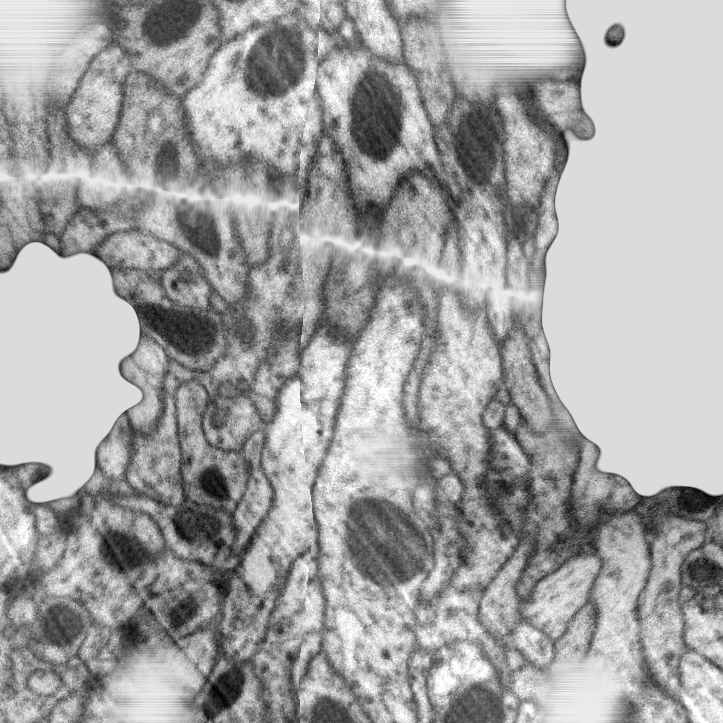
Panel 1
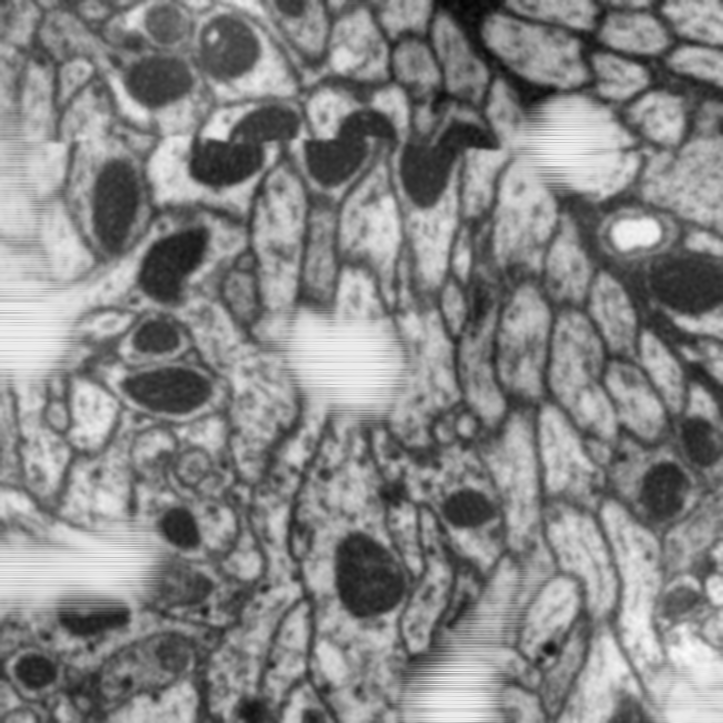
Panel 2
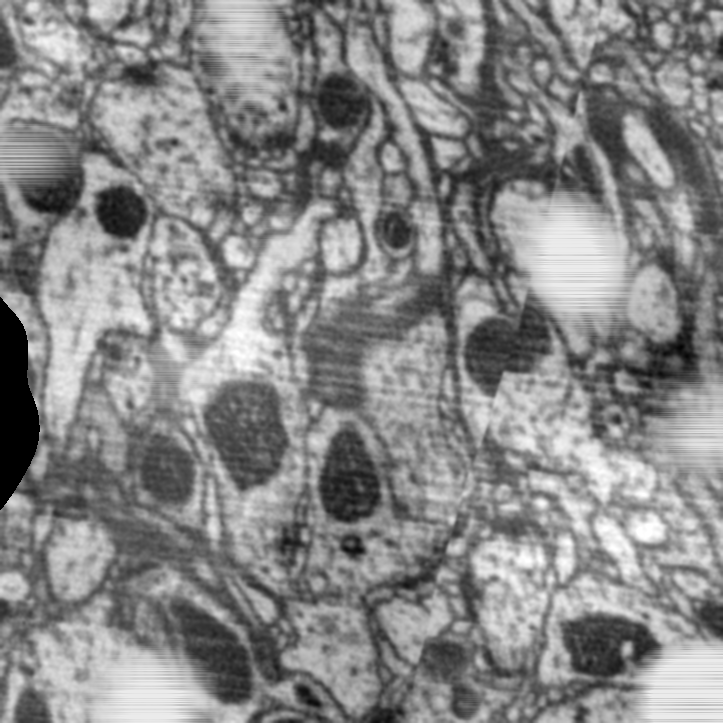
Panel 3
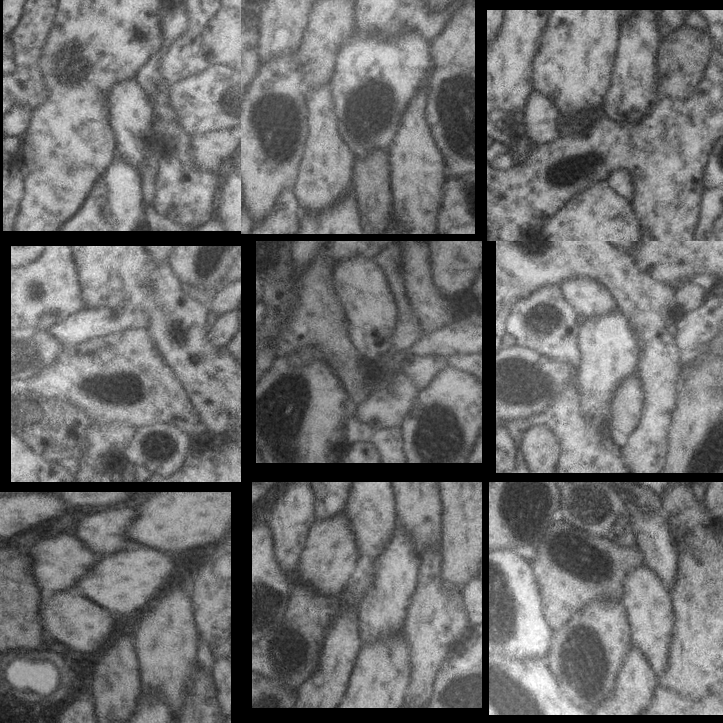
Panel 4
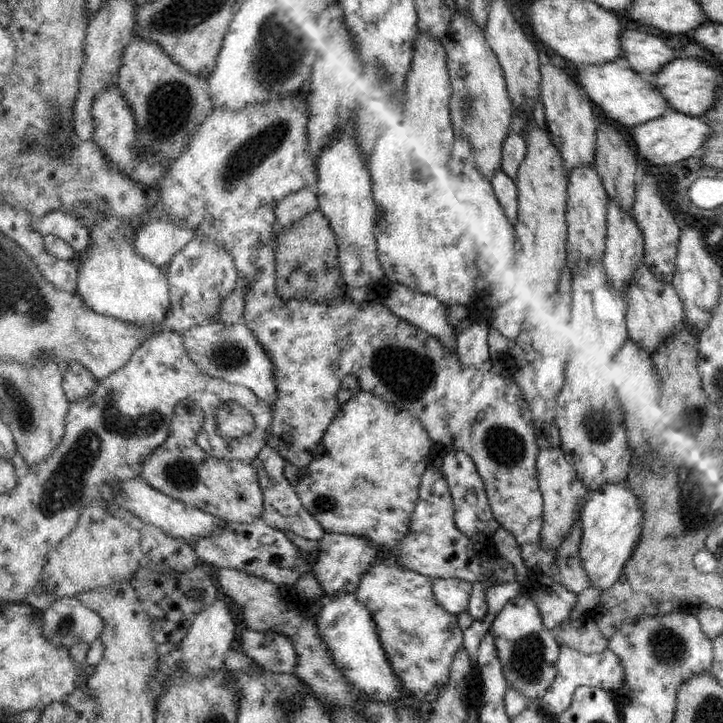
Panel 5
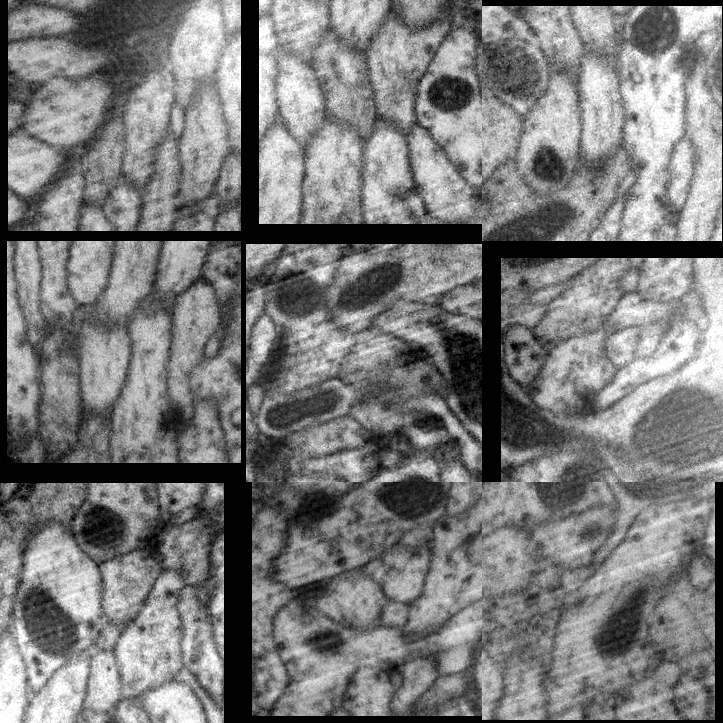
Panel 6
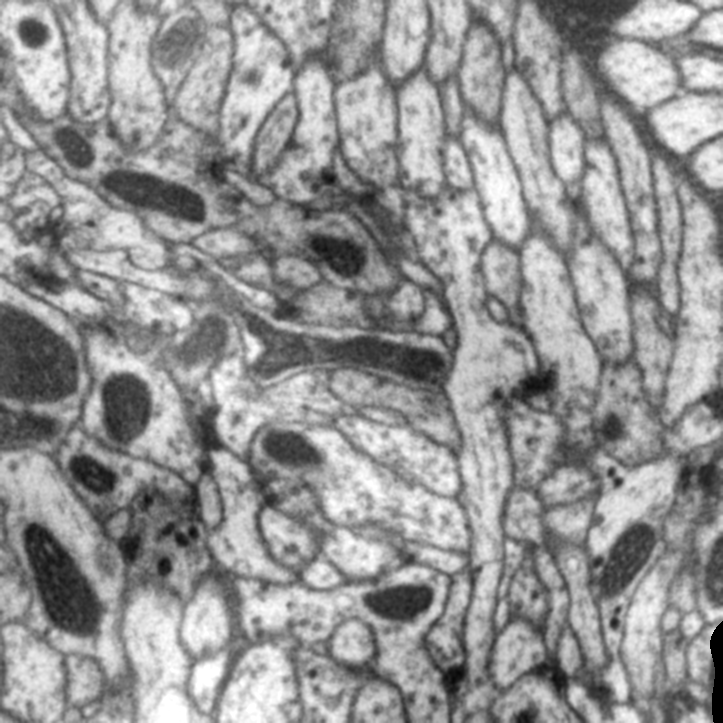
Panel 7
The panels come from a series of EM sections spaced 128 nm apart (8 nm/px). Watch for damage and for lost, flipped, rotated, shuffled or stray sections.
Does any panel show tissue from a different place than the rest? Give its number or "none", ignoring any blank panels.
3

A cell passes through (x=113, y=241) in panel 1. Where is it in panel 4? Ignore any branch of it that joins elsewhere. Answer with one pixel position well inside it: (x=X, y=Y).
(x=589, y=299)

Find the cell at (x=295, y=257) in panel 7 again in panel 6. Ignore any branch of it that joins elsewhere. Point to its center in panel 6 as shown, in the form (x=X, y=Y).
(x=698, y=444)

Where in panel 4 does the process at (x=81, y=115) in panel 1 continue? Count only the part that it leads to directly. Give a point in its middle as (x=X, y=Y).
(x=650, y=610)

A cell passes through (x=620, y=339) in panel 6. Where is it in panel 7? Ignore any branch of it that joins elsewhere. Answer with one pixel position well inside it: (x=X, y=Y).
(x=108, y=290)

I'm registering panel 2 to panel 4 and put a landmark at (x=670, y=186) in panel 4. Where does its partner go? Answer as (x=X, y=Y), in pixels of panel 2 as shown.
(x=267, y=424)

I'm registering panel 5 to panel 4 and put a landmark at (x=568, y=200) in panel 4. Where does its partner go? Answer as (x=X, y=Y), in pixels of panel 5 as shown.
(x=403, y=406)

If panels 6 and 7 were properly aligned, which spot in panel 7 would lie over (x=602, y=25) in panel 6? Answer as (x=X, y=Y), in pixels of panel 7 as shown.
(x=85, y=25)

